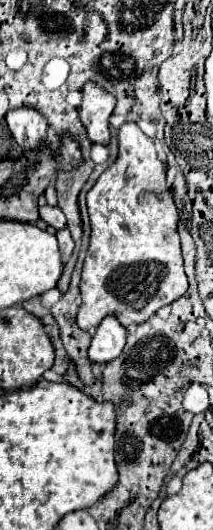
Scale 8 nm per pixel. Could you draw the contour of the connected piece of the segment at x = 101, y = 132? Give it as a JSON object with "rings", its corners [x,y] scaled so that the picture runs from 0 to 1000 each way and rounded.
{"rings":[[[427,153],[399,157],[380,172],[390,172],[390,191],[371,198],[371,225],[380,225],[390,240],[408,243],[408,258],[437,270],[502,274],[521,262],[512,221],[540,206],[549,187]]]}

